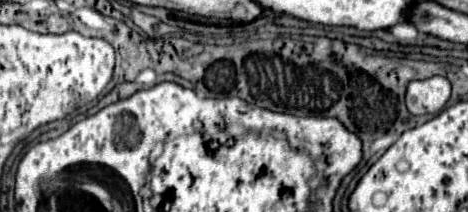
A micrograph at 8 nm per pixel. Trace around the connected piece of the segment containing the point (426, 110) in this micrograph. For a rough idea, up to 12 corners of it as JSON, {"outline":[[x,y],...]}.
{"outline":[[445,76],[411,80],[407,110],[437,114],[451,96]]}

